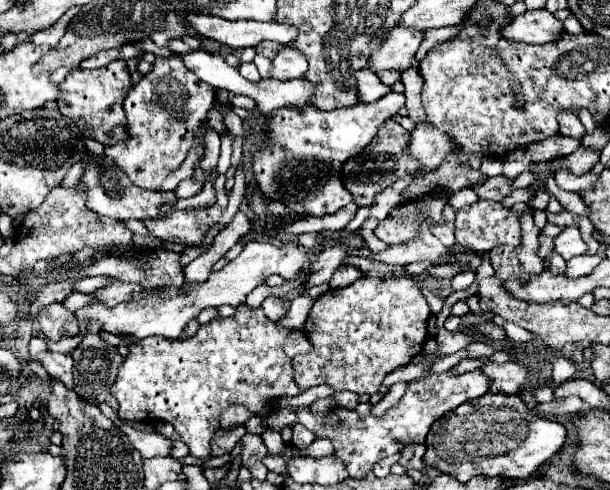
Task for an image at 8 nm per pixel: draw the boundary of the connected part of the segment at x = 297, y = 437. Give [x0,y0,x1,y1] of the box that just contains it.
[292,422,316,446]

